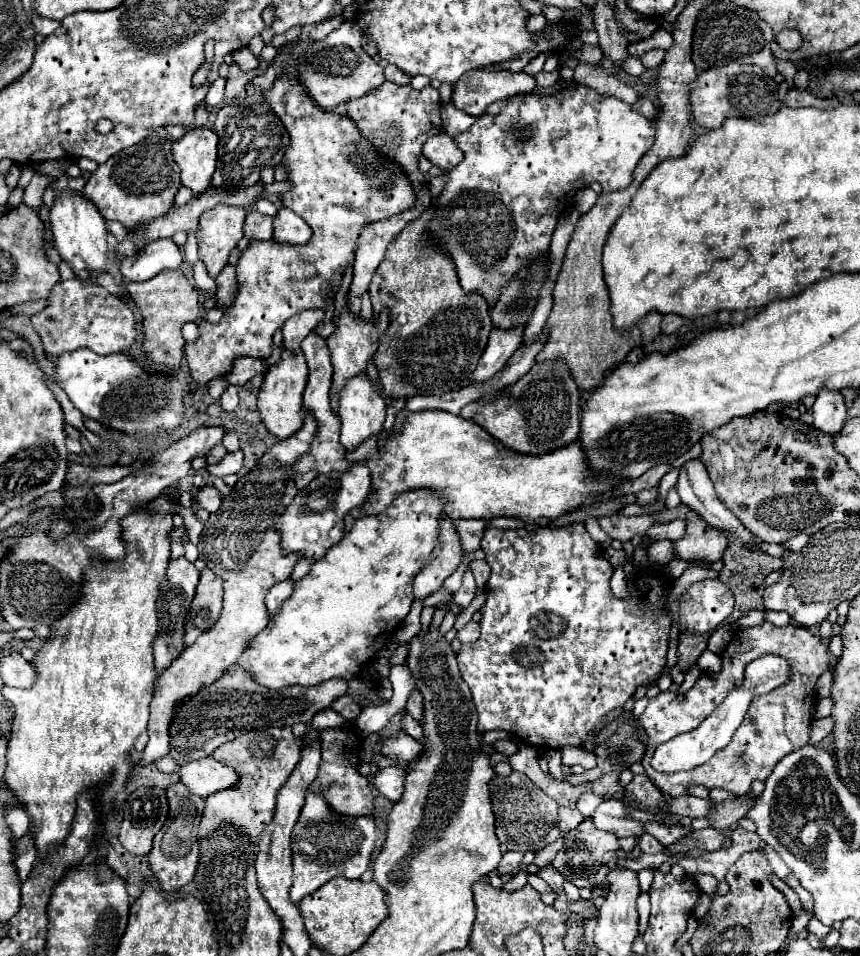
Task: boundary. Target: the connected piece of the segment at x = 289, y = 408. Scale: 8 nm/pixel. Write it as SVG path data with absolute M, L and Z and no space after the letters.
M288 350L282 352L282 358L276 366L272 366L266 376L264 376L264 384L258 392L258 412L262 418L262 424L266 426L266 430L278 438L290 438L292 434L296 434L300 430L300 426L304 424L304 412L302 412L302 392L306 388L306 378L308 378L308 366L304 362L302 352L300 354L292 354Z

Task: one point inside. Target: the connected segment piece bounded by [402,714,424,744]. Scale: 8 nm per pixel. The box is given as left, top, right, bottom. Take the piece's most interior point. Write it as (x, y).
(410, 725)

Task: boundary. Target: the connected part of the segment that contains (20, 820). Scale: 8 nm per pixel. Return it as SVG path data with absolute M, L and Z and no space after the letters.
M16 807L6 810L5 822L11 829L13 837L20 839L28 833L31 817L26 810Z

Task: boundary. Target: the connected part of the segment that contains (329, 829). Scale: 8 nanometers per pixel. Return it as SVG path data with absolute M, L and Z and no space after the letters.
M308 794L302 814L292 830L292 866L294 866L294 884L290 888L290 900L298 904L304 896L316 892L324 882L344 876L360 878L372 862L372 852L376 846L374 818L350 818L334 814L326 800L320 794Z

